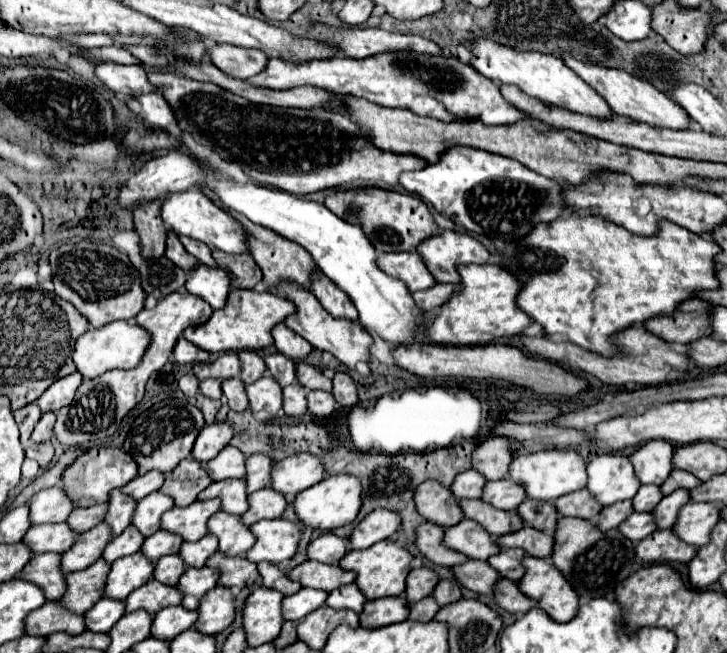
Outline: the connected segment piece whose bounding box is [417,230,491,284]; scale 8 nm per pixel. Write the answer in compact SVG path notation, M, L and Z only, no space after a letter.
M445 230L437 236L421 242L417 252L423 256L427 268L437 282L459 282L457 266L461 264L485 264L489 260L489 250L465 232Z

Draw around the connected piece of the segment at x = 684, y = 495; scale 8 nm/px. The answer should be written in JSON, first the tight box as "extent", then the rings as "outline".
{"extent":[651,488,689,530],"outline":[[[679,488],[679,490],[675,490],[673,494],[665,496],[665,498],[651,510],[657,528],[661,528],[661,530],[671,528],[671,526],[675,524],[675,520],[677,520],[677,510],[679,510],[685,502],[689,502],[689,492],[683,490],[683,488]]]}

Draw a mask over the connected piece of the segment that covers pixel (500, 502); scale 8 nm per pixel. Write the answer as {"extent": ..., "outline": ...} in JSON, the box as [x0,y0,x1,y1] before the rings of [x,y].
{"extent":[481,480,525,510],"outline":[[[497,480],[485,484],[485,494],[481,500],[489,502],[499,510],[515,510],[525,500],[525,490],[513,480]]]}

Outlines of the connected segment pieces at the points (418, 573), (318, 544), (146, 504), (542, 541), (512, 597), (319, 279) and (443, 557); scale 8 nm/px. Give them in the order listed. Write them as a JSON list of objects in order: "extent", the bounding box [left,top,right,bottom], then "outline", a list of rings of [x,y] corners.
[{"extent":[405,568,439,604],"outline":[[[419,568],[419,570],[411,570],[407,576],[407,588],[405,588],[405,598],[409,604],[419,602],[425,596],[433,594],[433,588],[437,586],[439,578],[433,570],[429,568]]]},{"extent":[307,534,349,564],"outline":[[[323,534],[313,540],[307,548],[307,558],[323,564],[339,564],[339,560],[349,552],[349,540],[335,534]]]},{"extent":[133,492,173,536],"outline":[[[161,492],[149,494],[137,502],[135,512],[133,512],[133,526],[137,526],[137,530],[143,536],[151,536],[159,530],[159,518],[169,508],[173,508],[173,500],[169,496]]]},{"extent":[497,526,553,558],"outline":[[[531,526],[521,528],[519,532],[505,534],[497,538],[497,546],[501,548],[521,548],[529,556],[549,558],[553,554],[553,536],[547,536]]]},{"extent":[493,580,537,614],"outline":[[[497,580],[495,586],[493,586],[493,598],[497,602],[499,608],[511,612],[511,614],[517,614],[517,612],[527,612],[531,610],[533,606],[537,606],[535,600],[523,596],[517,588],[517,582],[511,582],[511,580]]]},{"extent":[311,272,357,322],"outline":[[[319,272],[313,278],[311,292],[317,296],[321,306],[335,318],[347,318],[353,322],[357,320],[357,310],[355,310],[353,302],[349,300],[349,296],[345,296],[345,292],[337,290],[337,286],[333,286],[333,282],[329,282],[329,278],[325,278],[325,274]]]},{"extent":[415,522,467,566],"outline":[[[423,522],[421,526],[417,526],[417,538],[415,544],[421,550],[421,554],[431,560],[437,566],[457,566],[461,562],[465,562],[467,558],[463,554],[457,554],[455,550],[449,550],[441,544],[443,540],[443,528],[431,522]]]}]

